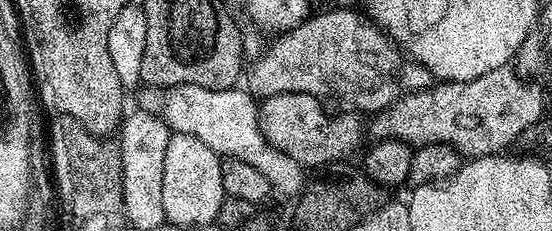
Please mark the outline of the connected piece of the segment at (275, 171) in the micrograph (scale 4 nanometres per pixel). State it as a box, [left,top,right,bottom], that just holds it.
[140,84,304,198]

